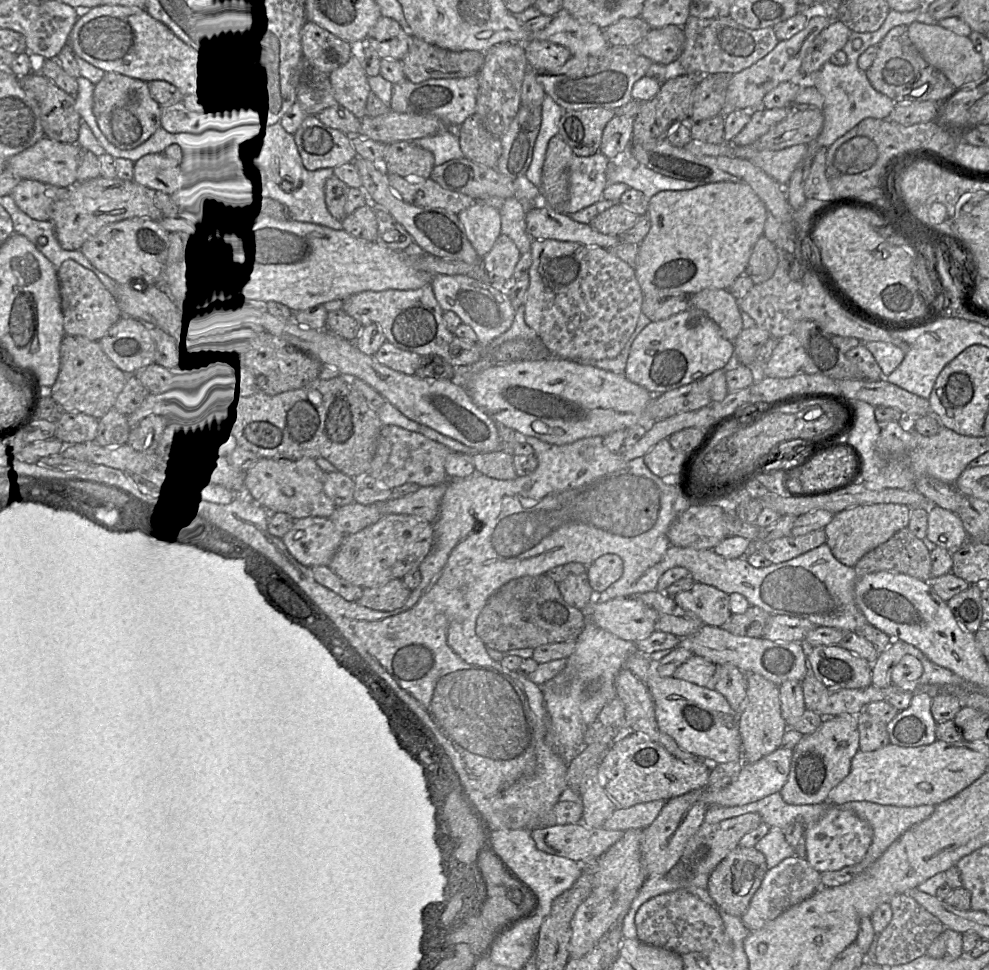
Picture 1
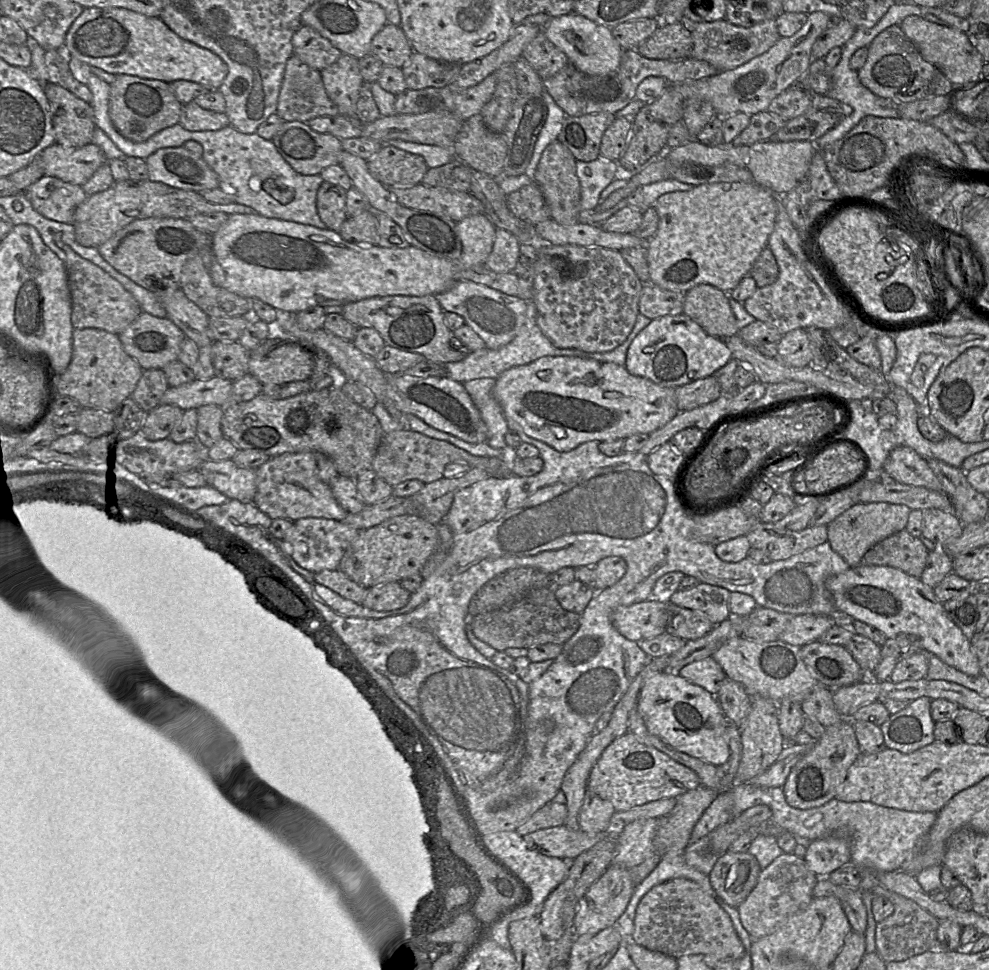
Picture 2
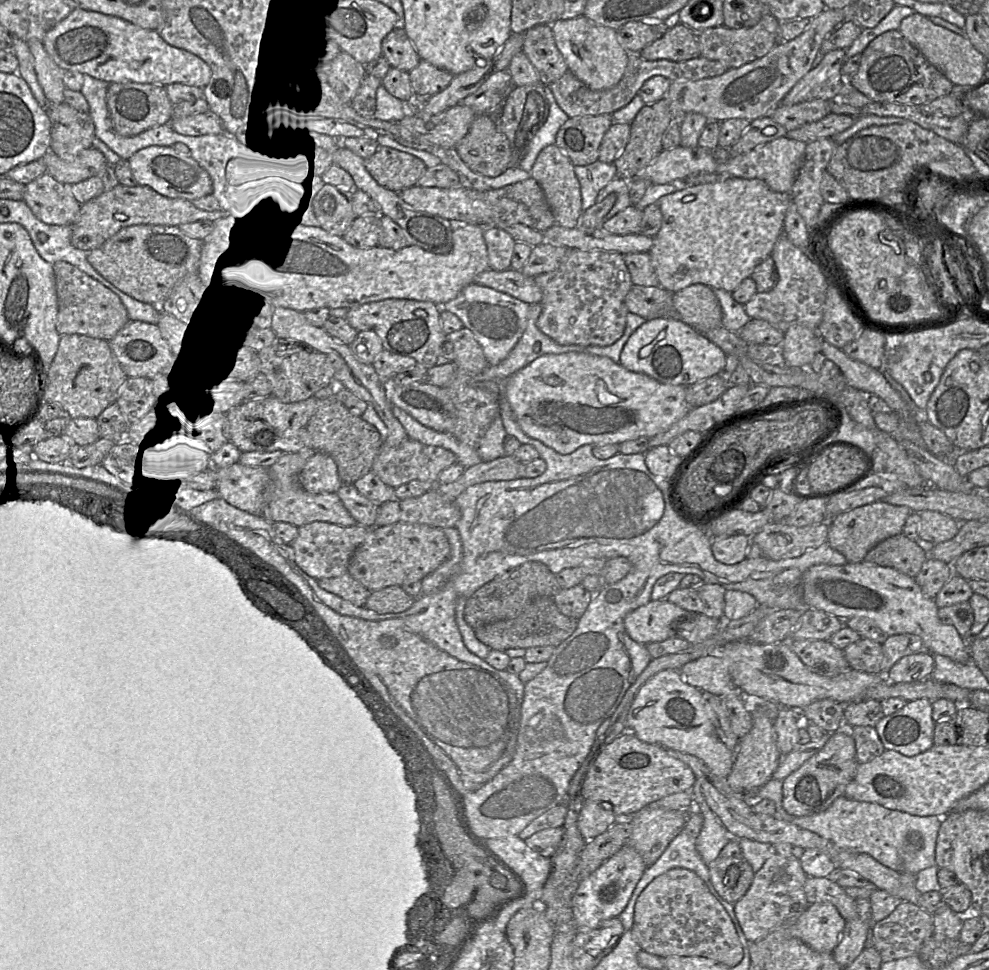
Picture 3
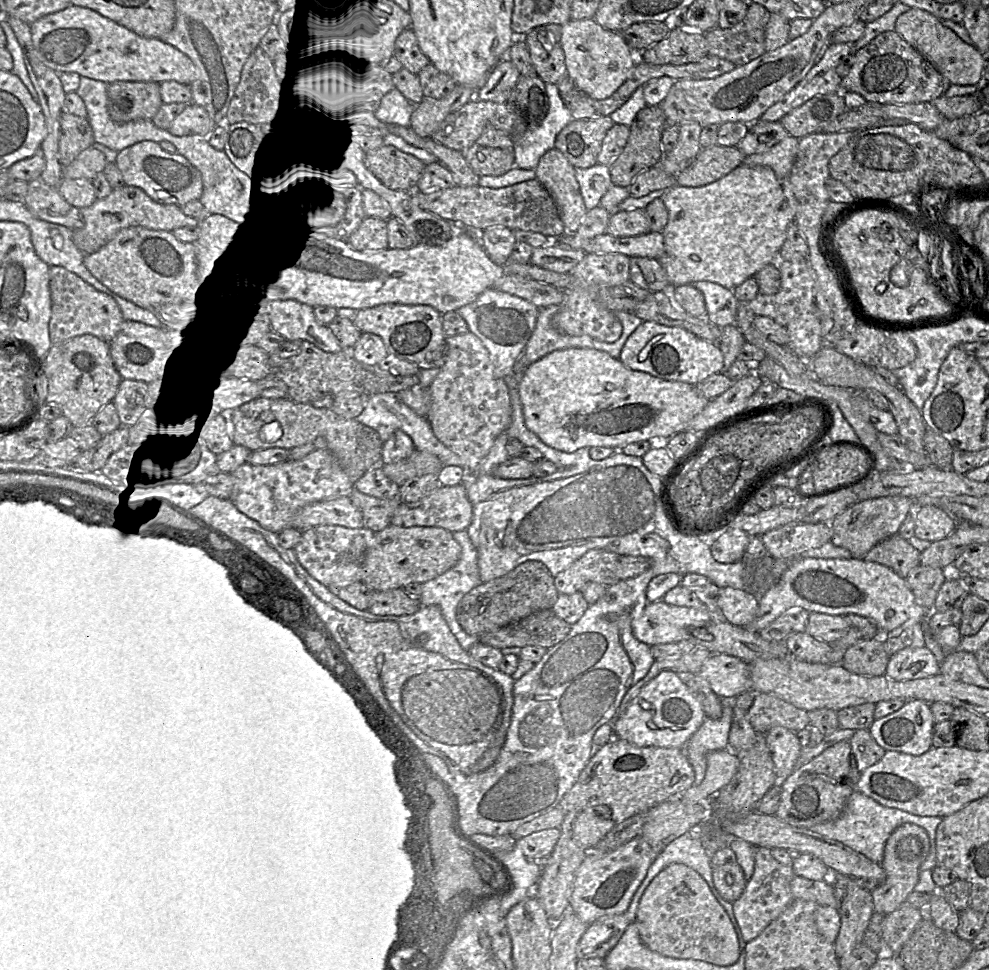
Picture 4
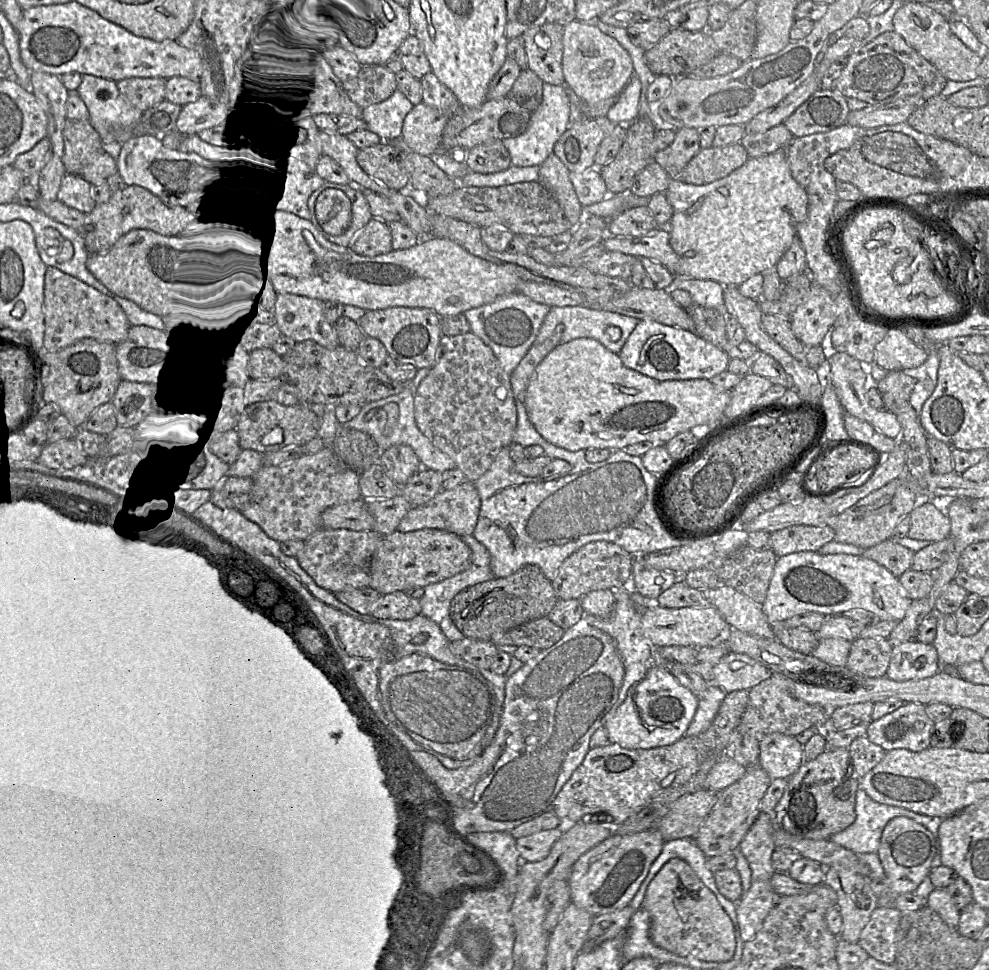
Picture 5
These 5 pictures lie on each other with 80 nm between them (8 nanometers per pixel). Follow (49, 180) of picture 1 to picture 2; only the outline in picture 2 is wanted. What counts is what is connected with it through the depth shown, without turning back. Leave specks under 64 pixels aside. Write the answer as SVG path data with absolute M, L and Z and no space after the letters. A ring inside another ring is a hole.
M54 142L41 151L31 164L37 165L43 175L82 185L106 162L103 151L92 143L66 148Z

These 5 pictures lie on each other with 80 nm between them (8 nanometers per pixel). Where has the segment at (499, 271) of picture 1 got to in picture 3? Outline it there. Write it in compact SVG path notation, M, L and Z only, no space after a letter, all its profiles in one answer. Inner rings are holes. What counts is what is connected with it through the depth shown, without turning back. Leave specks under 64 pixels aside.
M495 225L484 227L484 240L487 245L491 270L503 271L511 268L511 259L516 241L505 230Z

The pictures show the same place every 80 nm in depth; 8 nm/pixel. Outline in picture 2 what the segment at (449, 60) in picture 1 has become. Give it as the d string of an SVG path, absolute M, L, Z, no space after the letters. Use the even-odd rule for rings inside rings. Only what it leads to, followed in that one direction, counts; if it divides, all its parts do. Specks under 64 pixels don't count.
M414 52L402 69L407 88L419 90L447 86L457 77L461 67L458 63L439 61Z

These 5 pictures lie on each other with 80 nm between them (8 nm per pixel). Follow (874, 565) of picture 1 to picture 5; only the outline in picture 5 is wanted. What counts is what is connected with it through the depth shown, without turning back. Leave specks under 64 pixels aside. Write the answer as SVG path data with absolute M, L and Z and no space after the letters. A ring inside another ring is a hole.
M892 538L863 551L865 558L874 560L899 578L911 569L915 552L898 544Z

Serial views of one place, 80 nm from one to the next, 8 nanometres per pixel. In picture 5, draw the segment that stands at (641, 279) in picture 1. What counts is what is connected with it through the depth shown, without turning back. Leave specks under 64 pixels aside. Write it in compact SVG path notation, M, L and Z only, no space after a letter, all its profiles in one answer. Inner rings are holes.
M787 148L749 158L726 177L706 185L671 179L665 192L673 208L668 228L670 245L679 256L678 275L698 280L714 280L723 286L739 286L755 274L775 268L798 233L798 225L808 213L808 196L792 177Z

